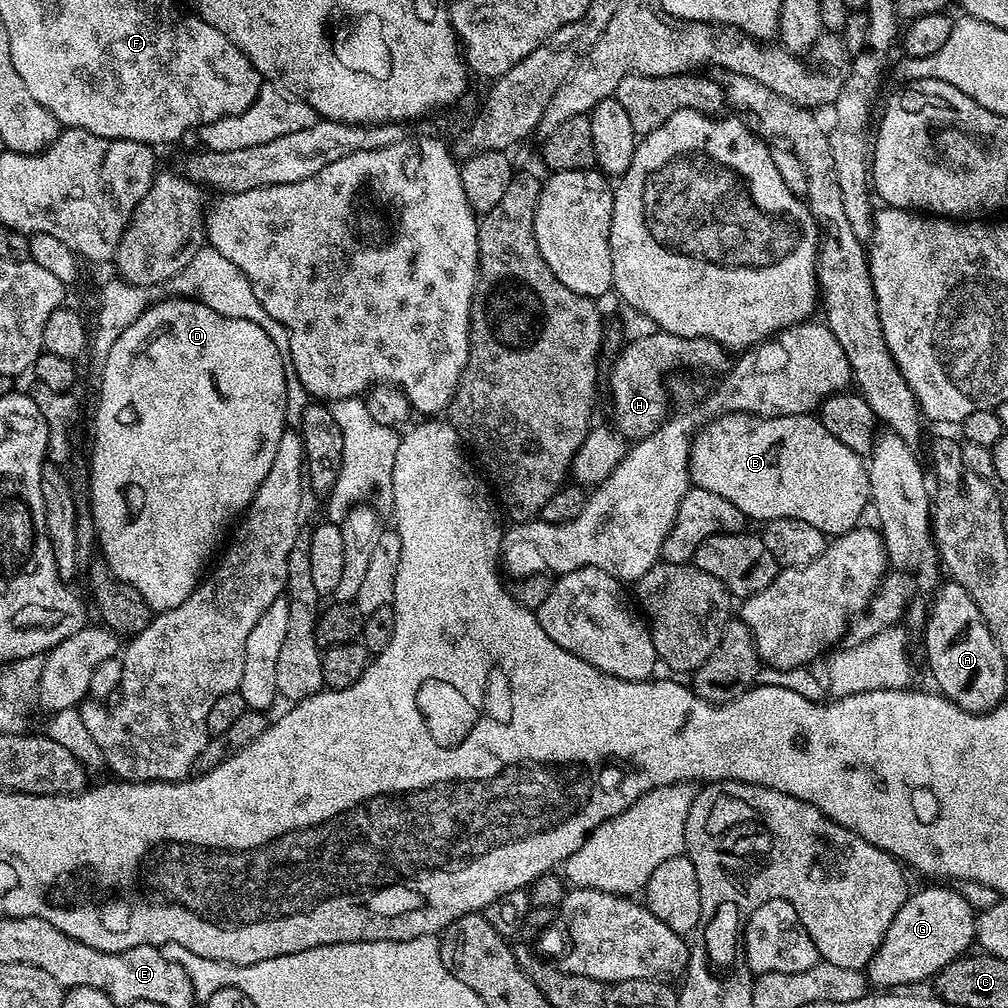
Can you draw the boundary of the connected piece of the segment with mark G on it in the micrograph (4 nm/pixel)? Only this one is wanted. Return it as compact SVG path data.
M924 888L921 892L913 891L904 905L898 910L890 930L882 938L878 950L868 963L866 975L868 983L876 990L900 990L903 984L916 984L919 980L931 981L937 972L942 971L951 960L956 960L973 947L976 939L977 909L954 888Z

